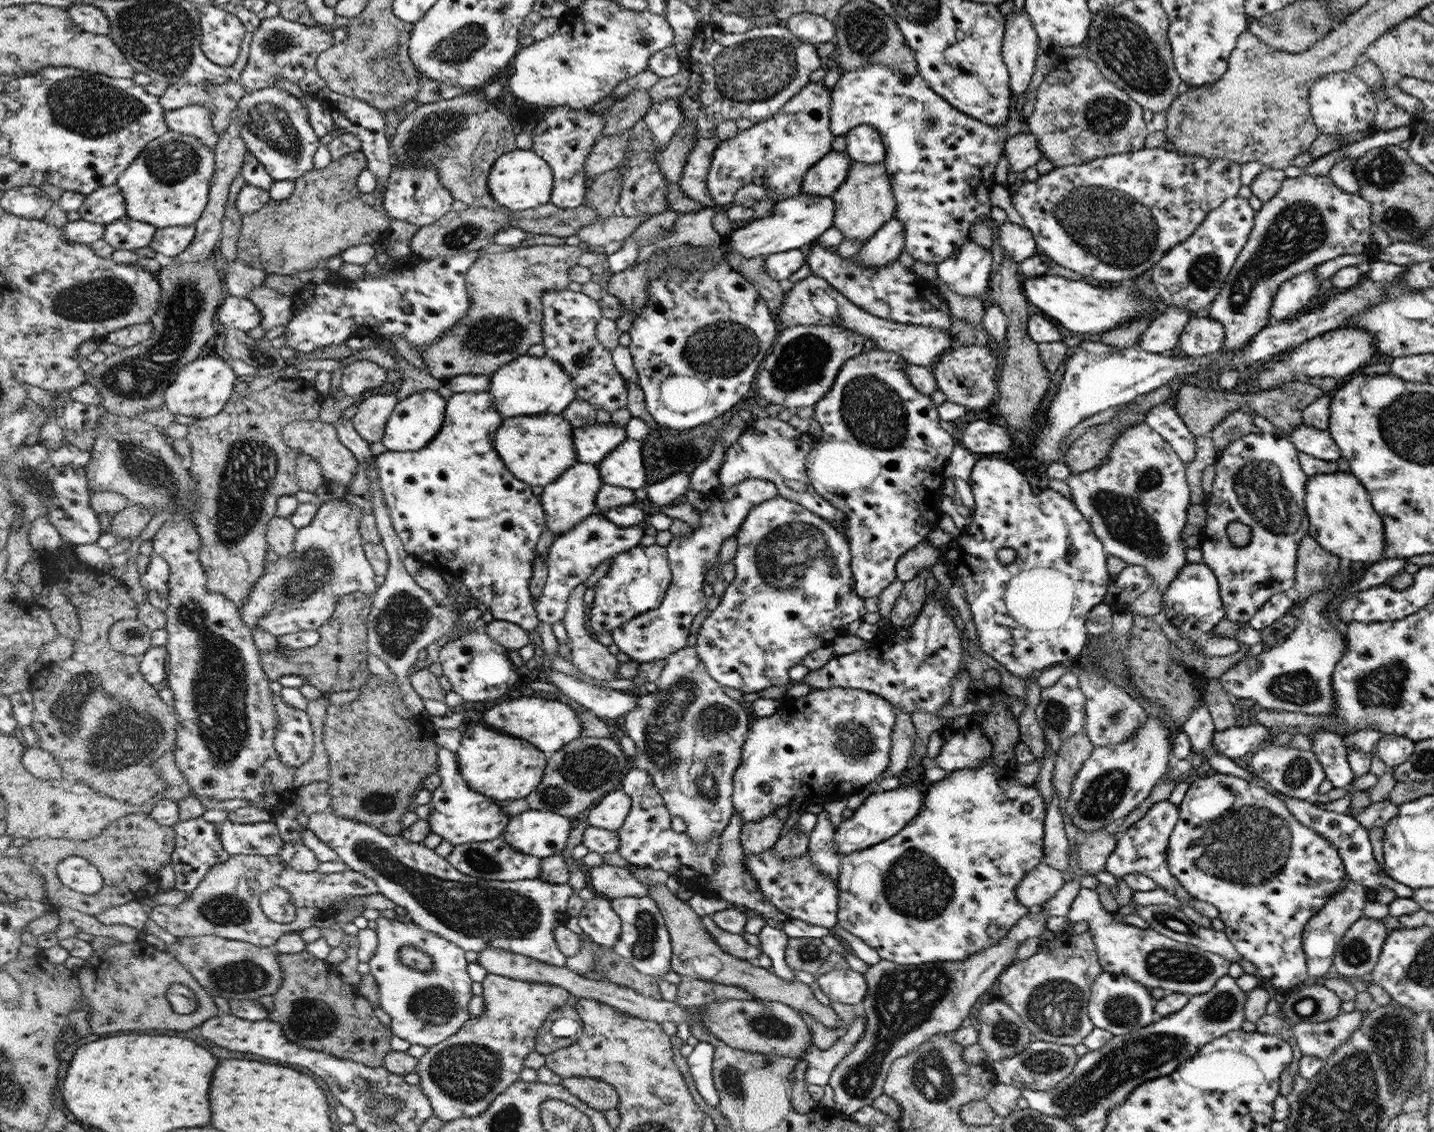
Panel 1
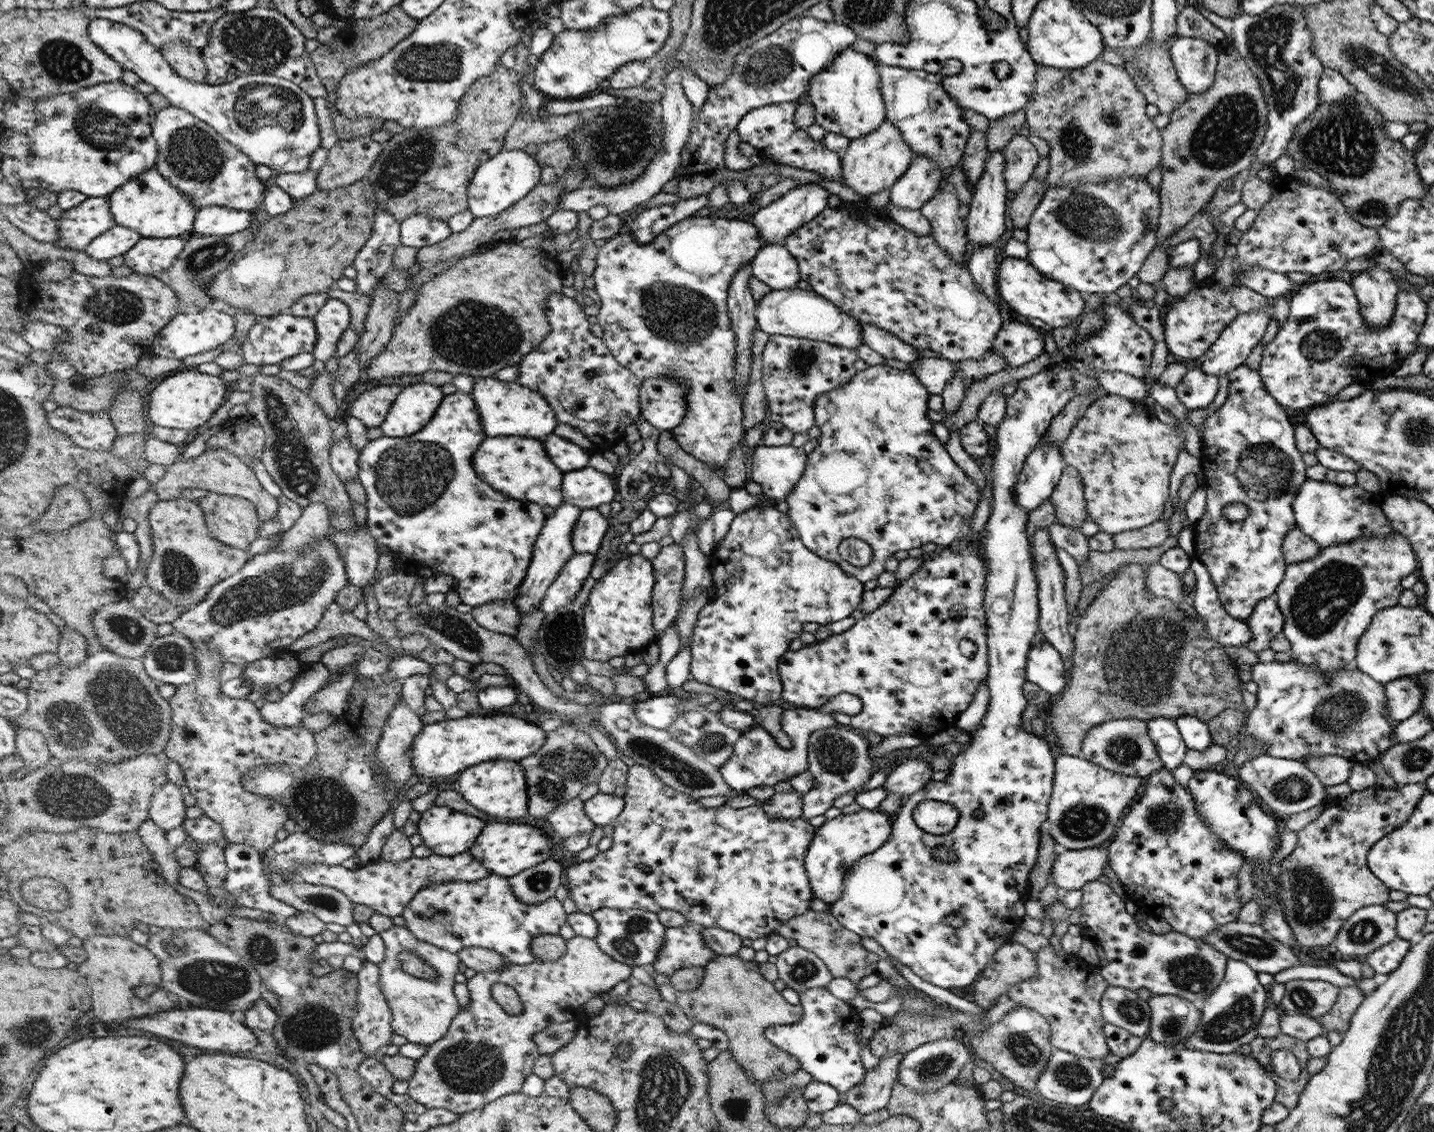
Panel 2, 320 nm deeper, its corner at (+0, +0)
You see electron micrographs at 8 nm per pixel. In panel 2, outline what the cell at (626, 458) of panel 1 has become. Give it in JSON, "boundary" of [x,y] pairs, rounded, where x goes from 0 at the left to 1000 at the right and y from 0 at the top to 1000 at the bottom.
{"boundary":[[[414,413],[400,415],[393,419],[393,443],[397,443],[404,449],[416,449],[418,445],[424,445],[430,436],[430,420],[424,421]]]}

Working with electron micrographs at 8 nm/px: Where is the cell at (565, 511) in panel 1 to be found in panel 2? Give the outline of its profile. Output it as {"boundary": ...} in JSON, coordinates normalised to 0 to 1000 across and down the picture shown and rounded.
{"boundary":[[[393,443],[393,445],[386,450],[388,451],[386,455],[382,457],[381,461],[380,461],[380,464],[379,465],[379,468],[377,468],[377,471],[374,474],[372,491],[370,493],[370,500],[368,504],[367,510],[365,511],[365,516],[362,521],[362,527],[359,528],[358,533],[360,537],[362,541],[365,541],[365,542],[371,541],[374,535],[377,535],[379,533],[383,519],[387,514],[387,511],[390,509],[390,506],[393,504],[393,500],[395,498],[402,489],[400,485],[400,476],[398,472],[400,470],[401,463],[404,459],[406,449],[400,447],[397,443]]]}

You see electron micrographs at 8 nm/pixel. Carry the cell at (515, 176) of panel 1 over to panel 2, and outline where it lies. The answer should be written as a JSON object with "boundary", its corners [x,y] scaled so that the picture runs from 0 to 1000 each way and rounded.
{"boundary":[[[365,132],[350,133],[332,149],[331,155],[326,164],[326,180],[331,193],[345,191],[365,177],[376,163],[377,148],[372,137],[368,137]]]}

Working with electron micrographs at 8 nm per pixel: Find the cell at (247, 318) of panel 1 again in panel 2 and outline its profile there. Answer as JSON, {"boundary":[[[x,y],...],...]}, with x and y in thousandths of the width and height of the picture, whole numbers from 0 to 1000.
{"boundary":[[[151,270],[144,271],[138,277],[126,277],[112,294],[106,309],[112,315],[131,316],[153,307],[164,295],[164,281],[159,276],[153,275]]]}

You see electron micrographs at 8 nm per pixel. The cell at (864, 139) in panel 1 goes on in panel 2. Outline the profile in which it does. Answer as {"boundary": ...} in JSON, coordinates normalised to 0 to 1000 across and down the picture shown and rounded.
{"boundary":[[[593,41],[584,47],[576,61],[566,69],[559,89],[567,94],[568,109],[574,111],[575,117],[586,118],[593,124],[610,116],[619,104],[611,52],[597,46]]]}

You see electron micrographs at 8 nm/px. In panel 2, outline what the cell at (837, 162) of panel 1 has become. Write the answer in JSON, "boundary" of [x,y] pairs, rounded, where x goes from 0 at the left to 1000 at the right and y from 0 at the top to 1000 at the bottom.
{"boundary":[[[568,161],[559,163],[559,164],[551,168],[547,173],[541,177],[541,178],[538,178],[534,184],[531,184],[526,189],[524,198],[530,204],[530,209],[534,213],[535,216],[545,216],[550,208],[563,199],[563,196],[568,195],[568,193],[577,184],[577,175],[579,173],[580,171]]]}

